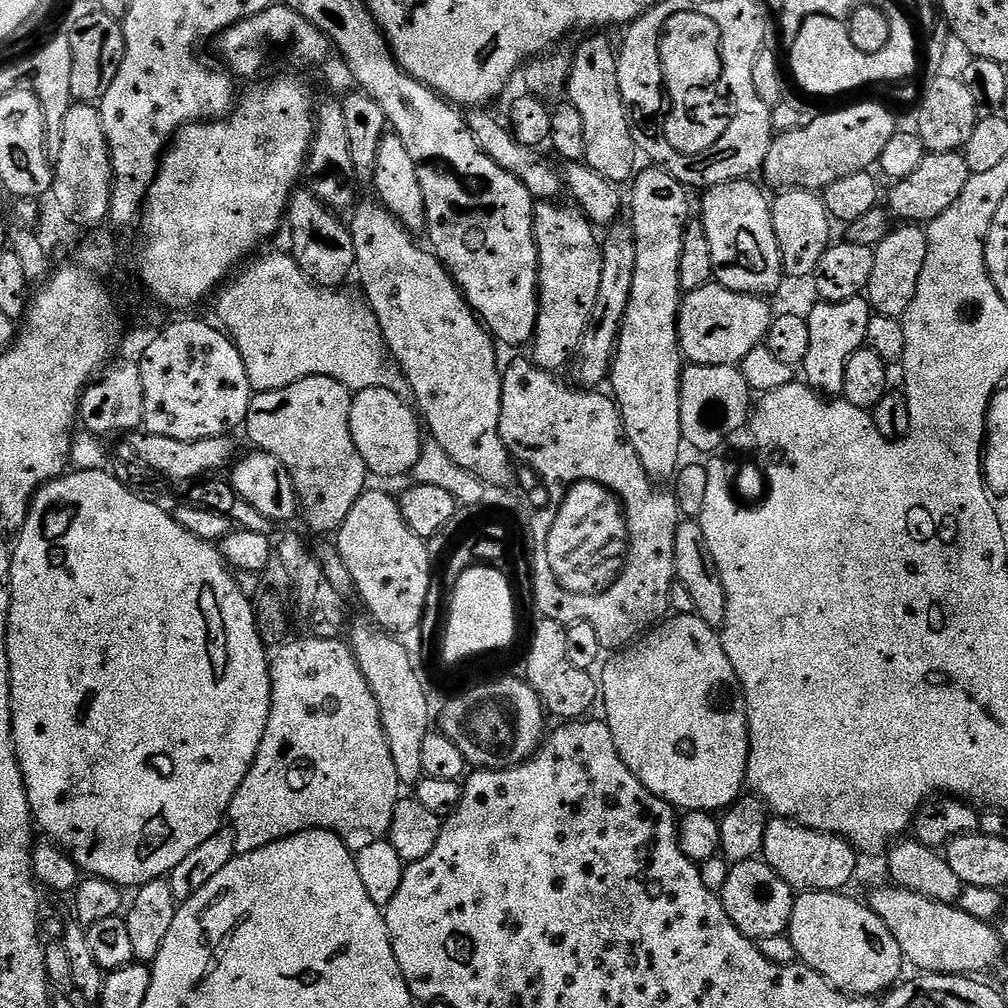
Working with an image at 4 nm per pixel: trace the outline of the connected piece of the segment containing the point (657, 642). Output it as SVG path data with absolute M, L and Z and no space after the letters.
M698 615L677 616L665 619L659 626L653 627L643 638L637 639L631 646L617 651L608 665L603 665L604 673L598 676L598 684L602 689L603 719L608 725L610 734L614 734L614 746L626 762L626 766L658 798L662 798L673 808L684 812L719 813L727 810L740 799L746 788L748 779L748 711L744 701L744 691L740 688L738 674L734 666L730 666L730 658L726 658L726 650L720 641L719 631L713 625L702 622Z

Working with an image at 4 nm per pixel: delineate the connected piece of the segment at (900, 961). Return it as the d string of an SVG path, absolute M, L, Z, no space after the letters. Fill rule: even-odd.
M801 891L793 899L792 917L786 935L790 942L794 942L797 961L822 974L822 978L826 978L826 982L830 982L839 992L844 992L847 996L876 998L887 993L901 979L900 971L906 968L906 961L898 942L894 942L894 934L890 934L886 922L875 916L867 903L860 901L859 904L854 897L844 895L846 894L843 891Z

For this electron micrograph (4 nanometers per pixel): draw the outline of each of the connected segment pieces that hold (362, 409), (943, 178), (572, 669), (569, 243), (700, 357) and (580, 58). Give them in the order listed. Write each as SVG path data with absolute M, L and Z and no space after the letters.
M360 388L352 398L350 434L354 438L354 446L358 446L358 454L362 454L373 477L411 473L422 453L421 421L413 405L407 399L404 401L398 393L391 388Z
M963 151L928 152L922 158L922 162L918 162L918 170L914 170L906 178L895 181L889 192L887 189L887 211L897 221L911 222L917 226L927 225L942 214L946 214L946 210L950 210L950 206L954 206L954 202L958 202L958 194L962 194L962 190L971 176L972 171L966 166Z
M537 619L537 624L532 628L532 637L528 640L528 657L524 660L524 672L530 687L540 696L549 717L557 716L557 721L571 722L587 717L592 707L598 704L598 684L592 672L578 670L578 666L570 663L566 651L566 627L557 620Z
M556 202L537 203L532 218L536 248L540 252L540 309L536 315L536 335L530 341L530 356L536 367L549 370L560 370L573 359L588 319L592 317L598 282L602 282L602 244L597 229L575 207L559 208L558 205Z
M709 282L691 289L681 299L676 333L680 335L680 351L688 364L722 366L739 365L740 360L768 339L774 311L765 297L751 292L735 292L721 284Z
M592 34L572 52L572 69L566 89L566 100L582 114L582 126L586 126L586 154L583 163L591 166L605 179L620 186L631 181L637 167L638 149L632 140L626 106L622 102L622 90L618 86L617 49L607 40L607 35Z

